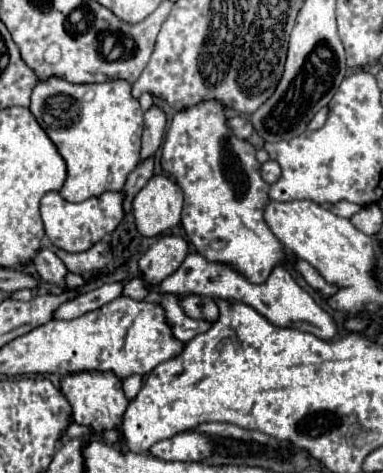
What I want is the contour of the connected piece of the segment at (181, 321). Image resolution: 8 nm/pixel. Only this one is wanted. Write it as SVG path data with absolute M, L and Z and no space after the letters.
M175 294L163 296L161 306L163 306L163 310L165 310L165 320L167 320L167 324L169 324L171 332L173 332L173 336L175 336L179 342L183 342L183 344L187 344L187 342L193 340L197 334L207 332L207 330L211 328L211 324L207 324L207 322L203 322L203 320L193 320L193 318L189 318L189 316L183 312L183 308L181 308L181 304L179 304L179 298L177 298Z

